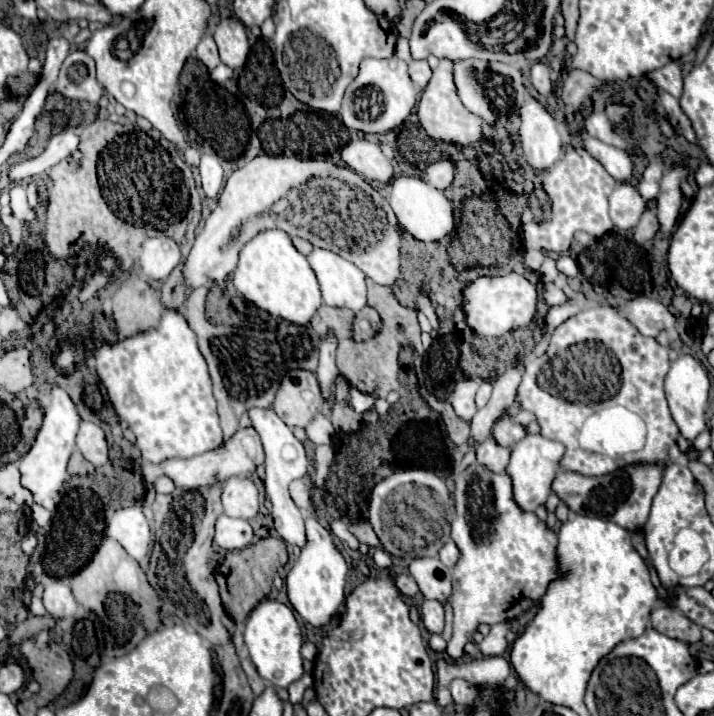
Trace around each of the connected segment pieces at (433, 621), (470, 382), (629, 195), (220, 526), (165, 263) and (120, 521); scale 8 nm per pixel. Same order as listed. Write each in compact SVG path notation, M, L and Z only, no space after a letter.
M424 600L422 608L420 608L420 614L422 614L424 626L430 632L442 634L442 630L444 630L444 608L442 608L440 602L436 602L436 600Z
M462 378L456 386L454 386L454 392L452 392L452 406L456 410L456 414L470 422L472 416L476 414L476 404L474 404L474 396L476 396L476 390L478 390L478 378Z
M624 182L618 184L610 196L610 218L620 230L630 230L638 224L640 216L646 210L646 200L638 194L638 190Z
M222 514L216 522L216 536L214 542L224 548L224 550L242 550L248 546L254 538L252 526L246 520L240 518L230 518Z
M168 236L148 238L142 244L140 266L146 278L164 280L178 266L178 262L180 262L180 248L172 238Z
M120 508L106 517L103 538L116 540L134 560L142 560L150 548L150 526L142 514L142 508Z

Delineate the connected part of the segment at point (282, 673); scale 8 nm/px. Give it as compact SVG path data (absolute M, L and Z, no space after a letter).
M276 598L262 600L244 622L244 642L258 674L276 688L288 688L304 674L300 654L302 630L294 616L294 610L288 604L282 604Z

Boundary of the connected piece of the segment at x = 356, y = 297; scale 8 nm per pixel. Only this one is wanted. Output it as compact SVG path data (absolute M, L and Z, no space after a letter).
M314 248L308 254L308 262L316 272L326 306L340 306L352 312L366 306L366 274L358 266L322 248Z

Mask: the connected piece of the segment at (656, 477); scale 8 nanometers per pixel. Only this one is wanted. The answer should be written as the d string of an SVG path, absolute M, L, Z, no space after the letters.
M630 464L630 466L624 466L616 472L600 476L600 478L598 476L582 476L582 474L576 474L572 470L560 470L558 476L552 482L552 490L560 496L560 500L564 504L570 506L572 514L588 514L588 516L594 516L594 518L610 520L610 522L616 522L618 526L626 528L628 532L638 534L642 530L644 522L648 520L652 498L658 492L660 482L662 482L662 472L664 472L664 464Z

